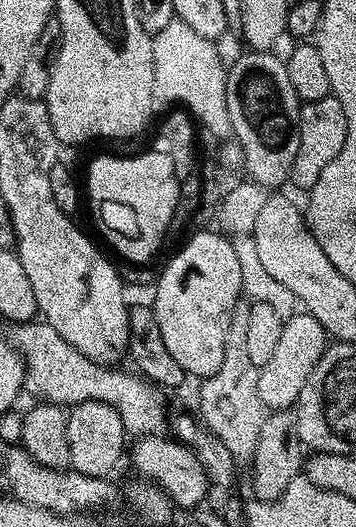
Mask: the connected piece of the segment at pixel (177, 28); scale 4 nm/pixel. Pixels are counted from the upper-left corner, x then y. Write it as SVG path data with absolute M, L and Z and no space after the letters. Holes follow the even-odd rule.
M174 19L164 30L153 33L154 42L154 95L159 101L179 100L214 136L231 135L226 101L226 68L218 61L213 43L205 40L192 26ZM187 104L187 105L186 105Z

